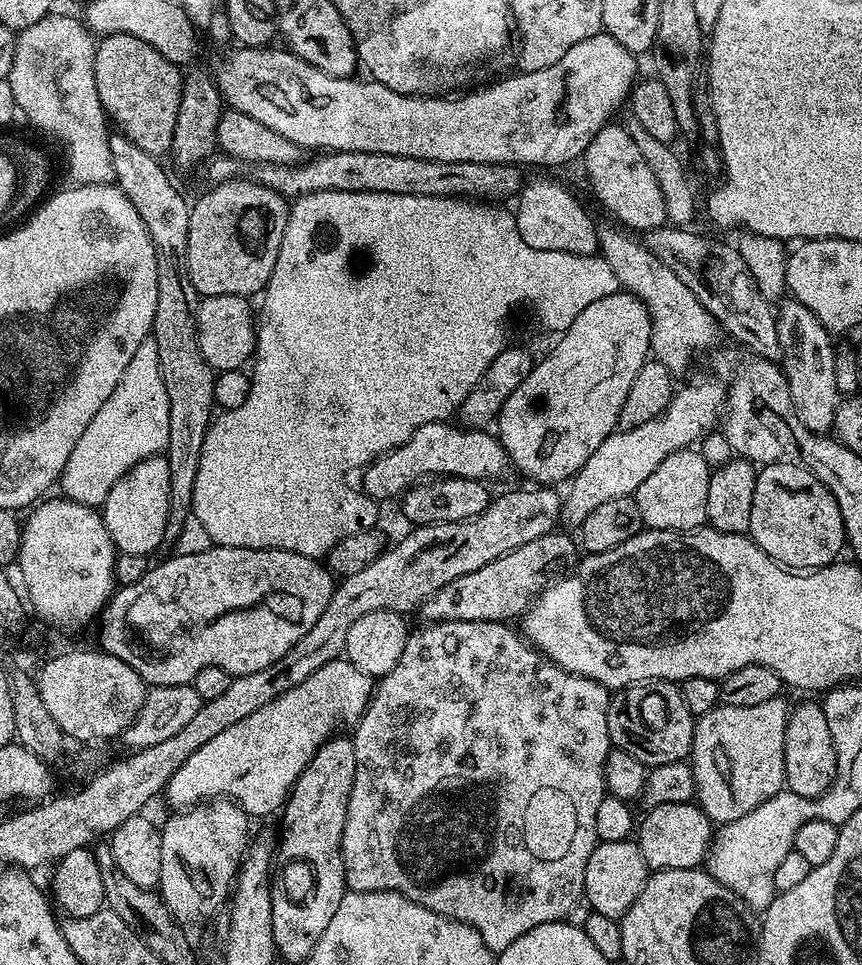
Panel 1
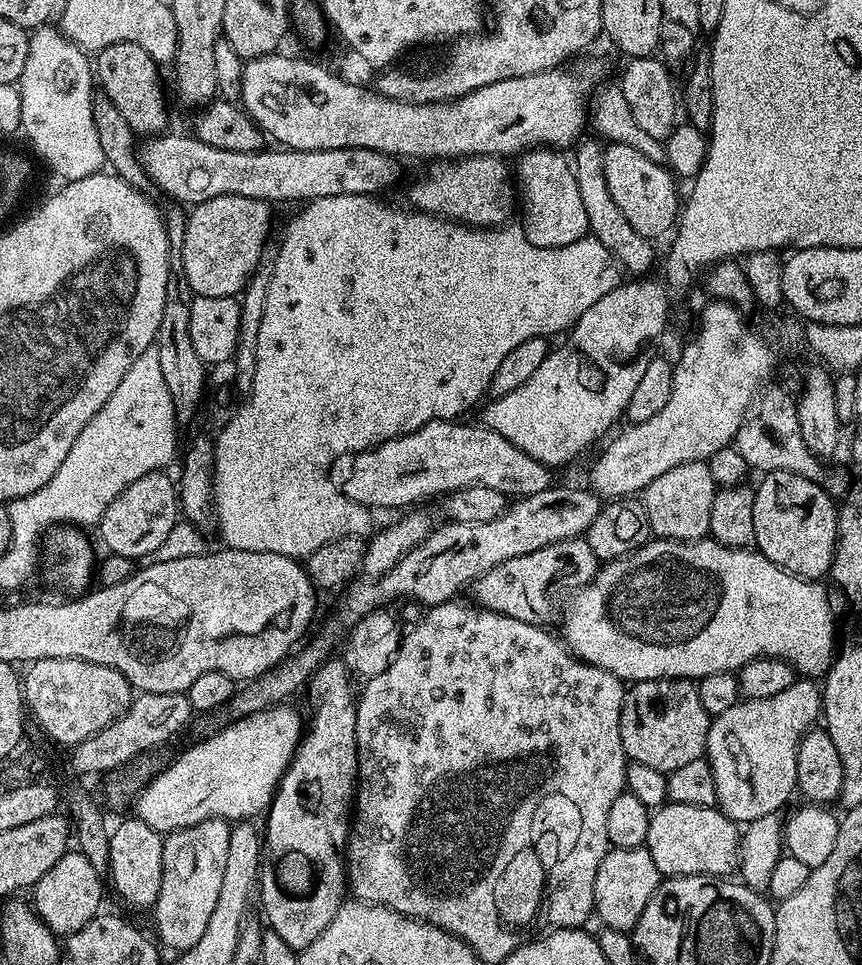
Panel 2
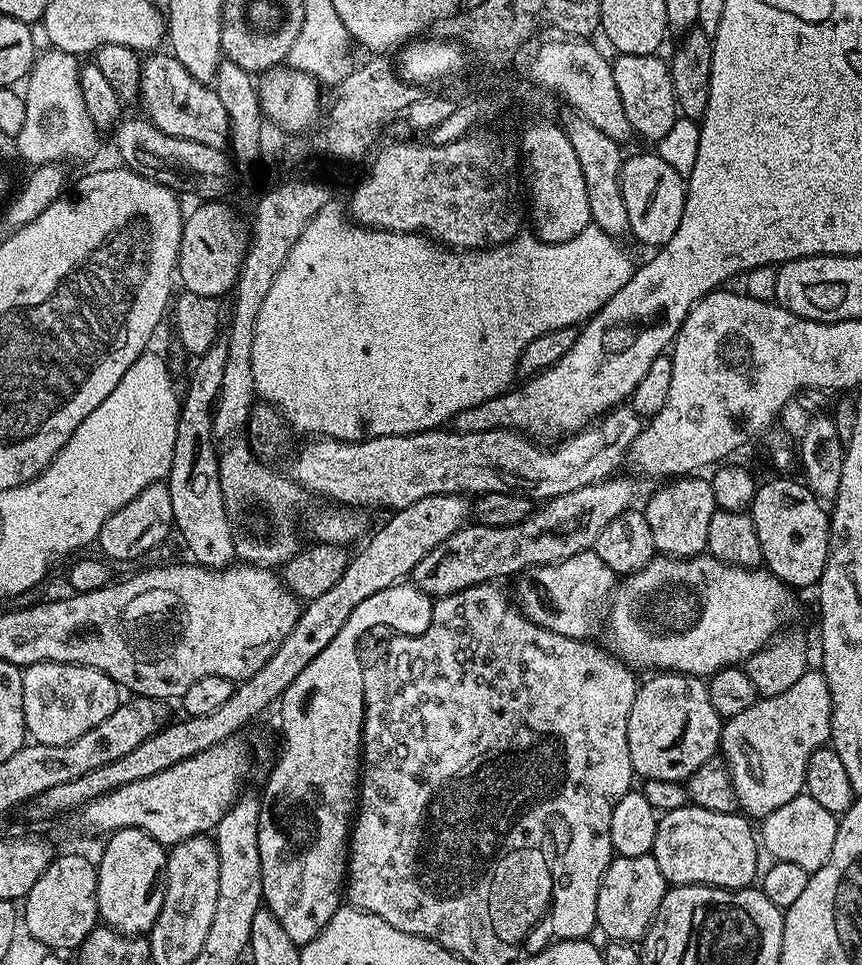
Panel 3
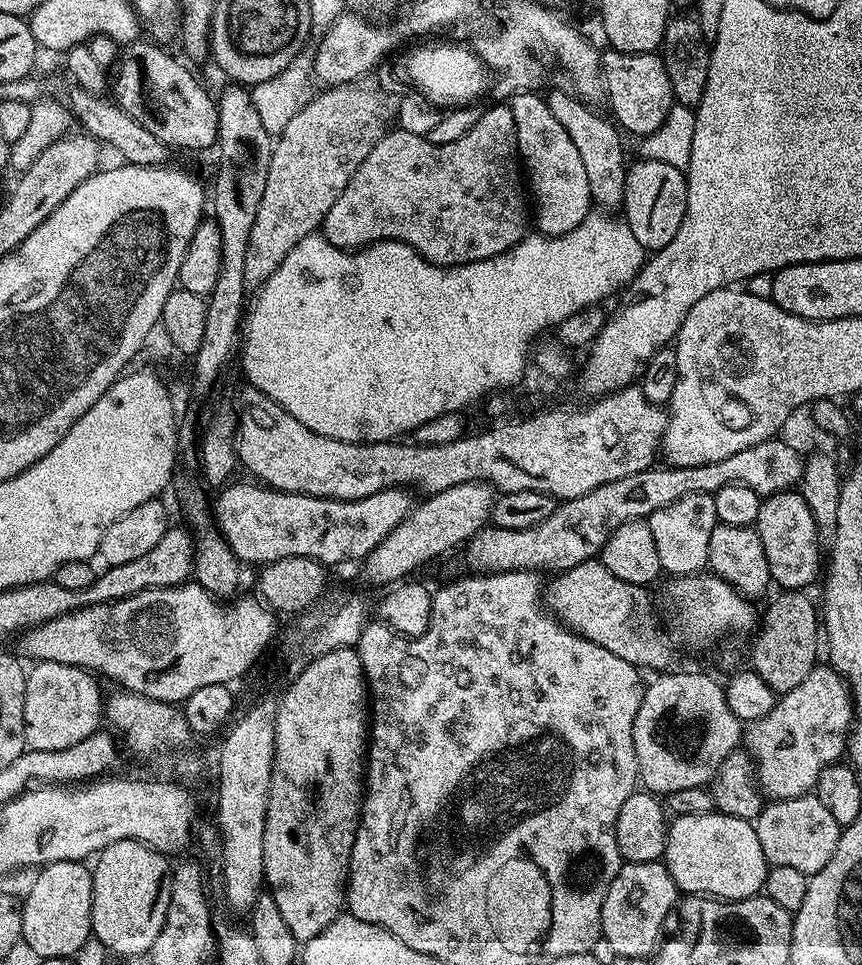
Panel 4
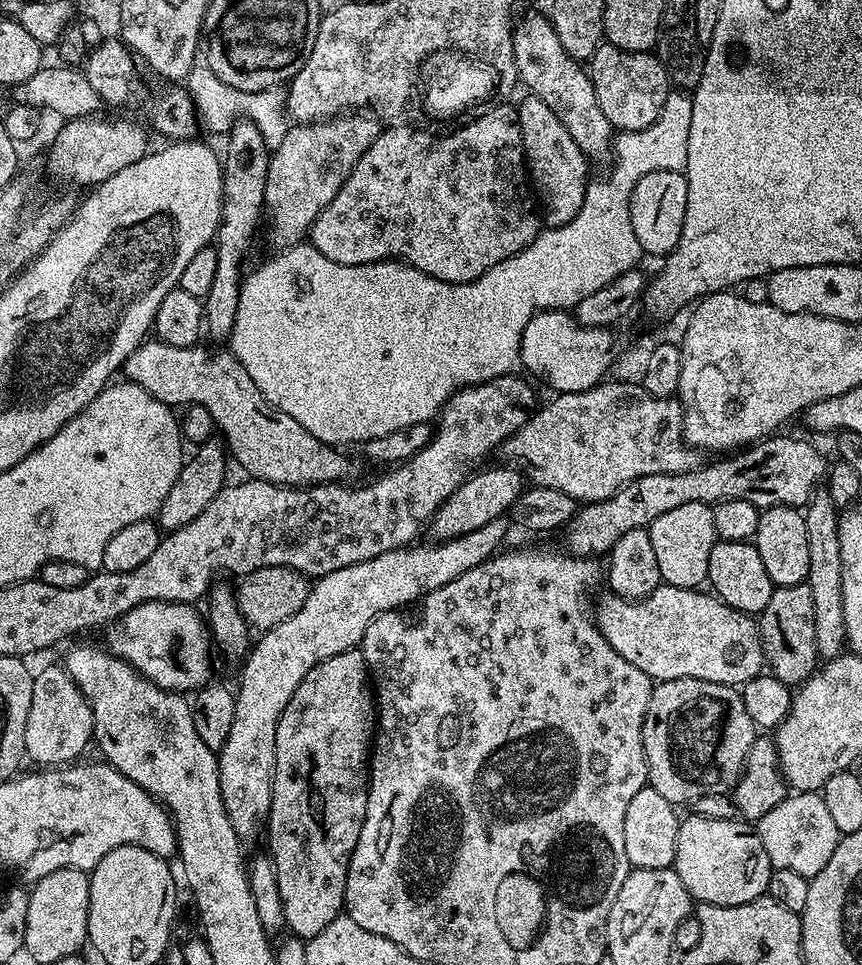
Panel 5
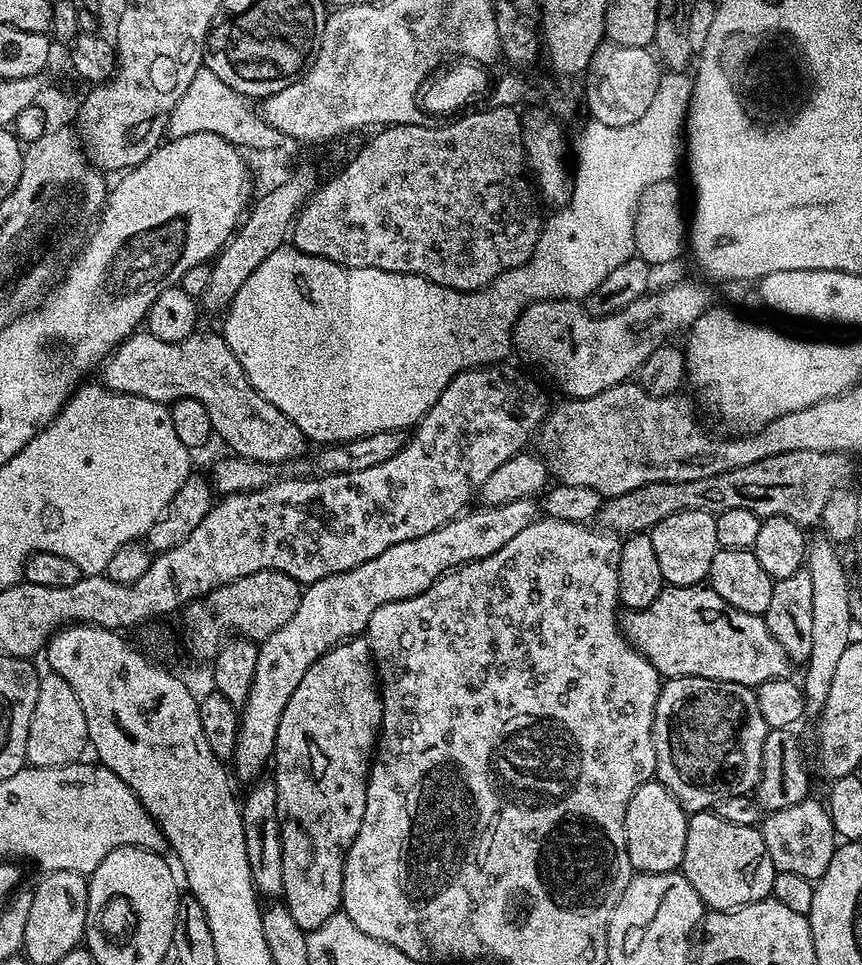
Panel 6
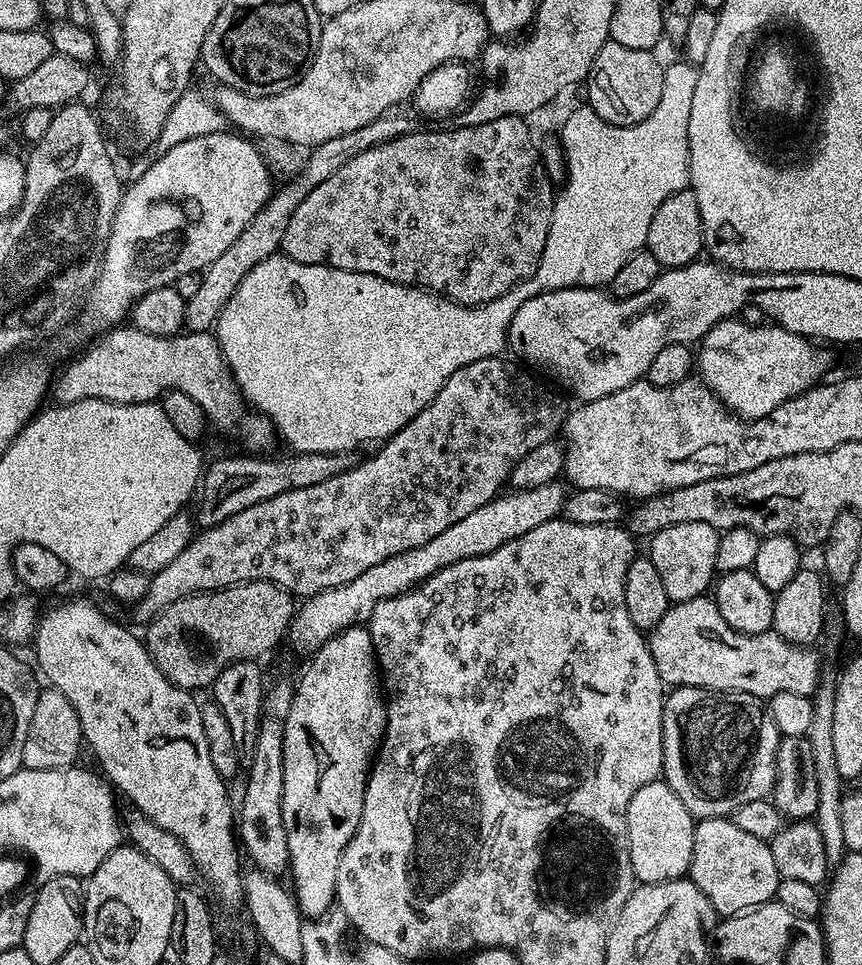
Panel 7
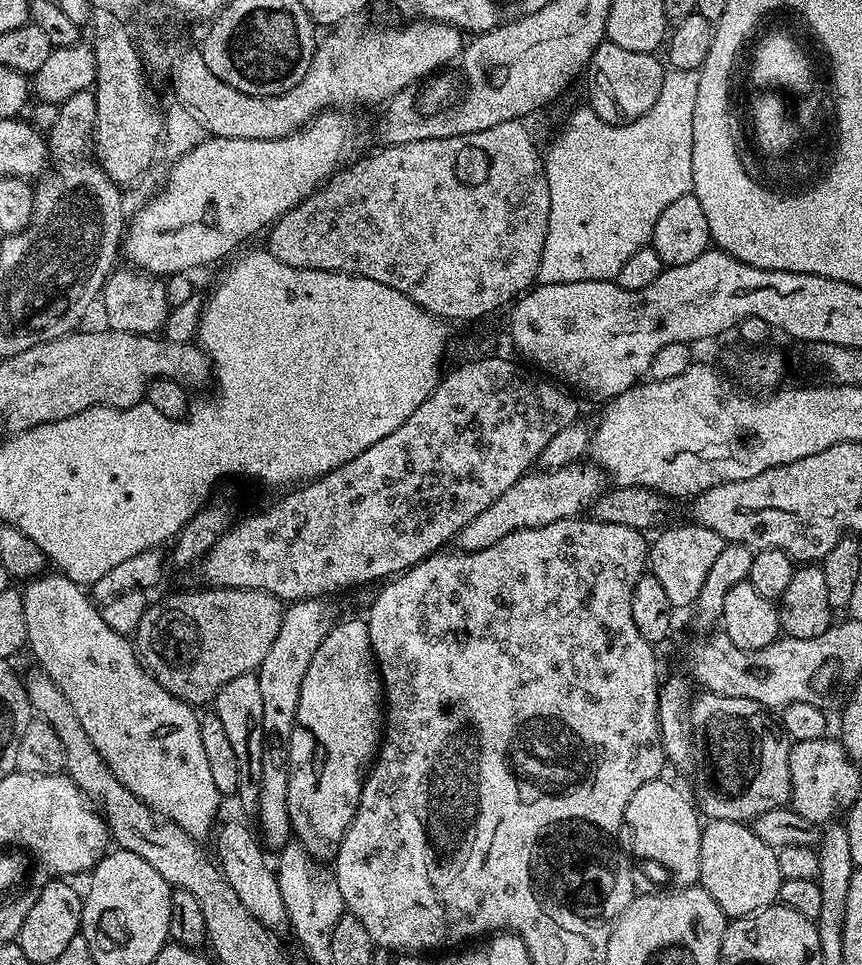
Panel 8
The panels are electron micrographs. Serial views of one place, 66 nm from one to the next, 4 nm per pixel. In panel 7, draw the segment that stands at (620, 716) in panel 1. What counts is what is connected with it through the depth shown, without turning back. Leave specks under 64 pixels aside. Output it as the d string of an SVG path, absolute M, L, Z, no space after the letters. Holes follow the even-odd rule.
M676 686L664 697L662 754L665 784L682 798L682 806L697 821L731 817L746 802L767 800L776 784L776 755L781 734L757 697L745 692L715 692L698 686Z

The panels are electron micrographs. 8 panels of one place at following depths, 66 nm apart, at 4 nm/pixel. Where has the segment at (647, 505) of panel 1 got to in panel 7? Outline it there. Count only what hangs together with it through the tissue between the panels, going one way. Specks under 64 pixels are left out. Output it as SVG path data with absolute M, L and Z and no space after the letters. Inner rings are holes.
M678 522L674 526L666 526L666 530L658 530L650 537L649 544L652 545L646 549L646 555L658 569L669 601L685 604L690 598L705 595L713 587L717 575L719 541L718 529L706 522Z

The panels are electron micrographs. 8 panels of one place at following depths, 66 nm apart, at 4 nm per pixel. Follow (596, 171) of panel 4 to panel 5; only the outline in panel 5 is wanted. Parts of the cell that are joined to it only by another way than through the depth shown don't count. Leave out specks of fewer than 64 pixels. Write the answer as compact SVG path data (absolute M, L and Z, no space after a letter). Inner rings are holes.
M524 12L521 16L519 13L512 25L512 45L519 83L525 84L531 95L542 98L542 102L554 110L558 122L566 126L570 138L574 138L578 150L582 150L589 162L607 161L614 152L612 123L602 114L602 106L598 106L591 75L580 69L583 68L581 61L566 54L551 19L540 12Z

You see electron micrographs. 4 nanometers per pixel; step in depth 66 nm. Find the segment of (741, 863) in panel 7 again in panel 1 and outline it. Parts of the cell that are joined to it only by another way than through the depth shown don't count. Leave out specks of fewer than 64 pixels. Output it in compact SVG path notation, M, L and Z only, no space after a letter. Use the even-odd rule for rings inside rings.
M695 803L663 804L647 809L638 824L638 843L649 869L698 868L712 846L714 825Z

